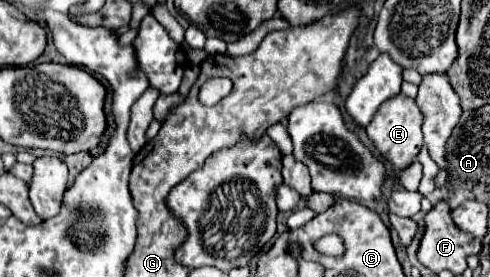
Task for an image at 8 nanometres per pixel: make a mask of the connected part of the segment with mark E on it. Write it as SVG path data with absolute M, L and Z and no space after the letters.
M404 93L394 95L394 99L388 99L386 103L382 103L382 107L378 107L374 119L370 121L370 125L366 127L368 137L374 141L376 149L382 153L382 157L386 161L390 161L394 165L396 171L406 169L416 155L422 149L422 113L418 111L416 99L406 97Z

